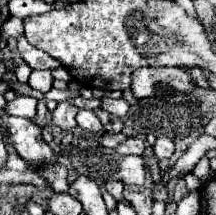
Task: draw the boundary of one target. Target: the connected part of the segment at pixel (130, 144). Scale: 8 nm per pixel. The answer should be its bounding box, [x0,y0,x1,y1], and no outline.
[115,137,145,155]

